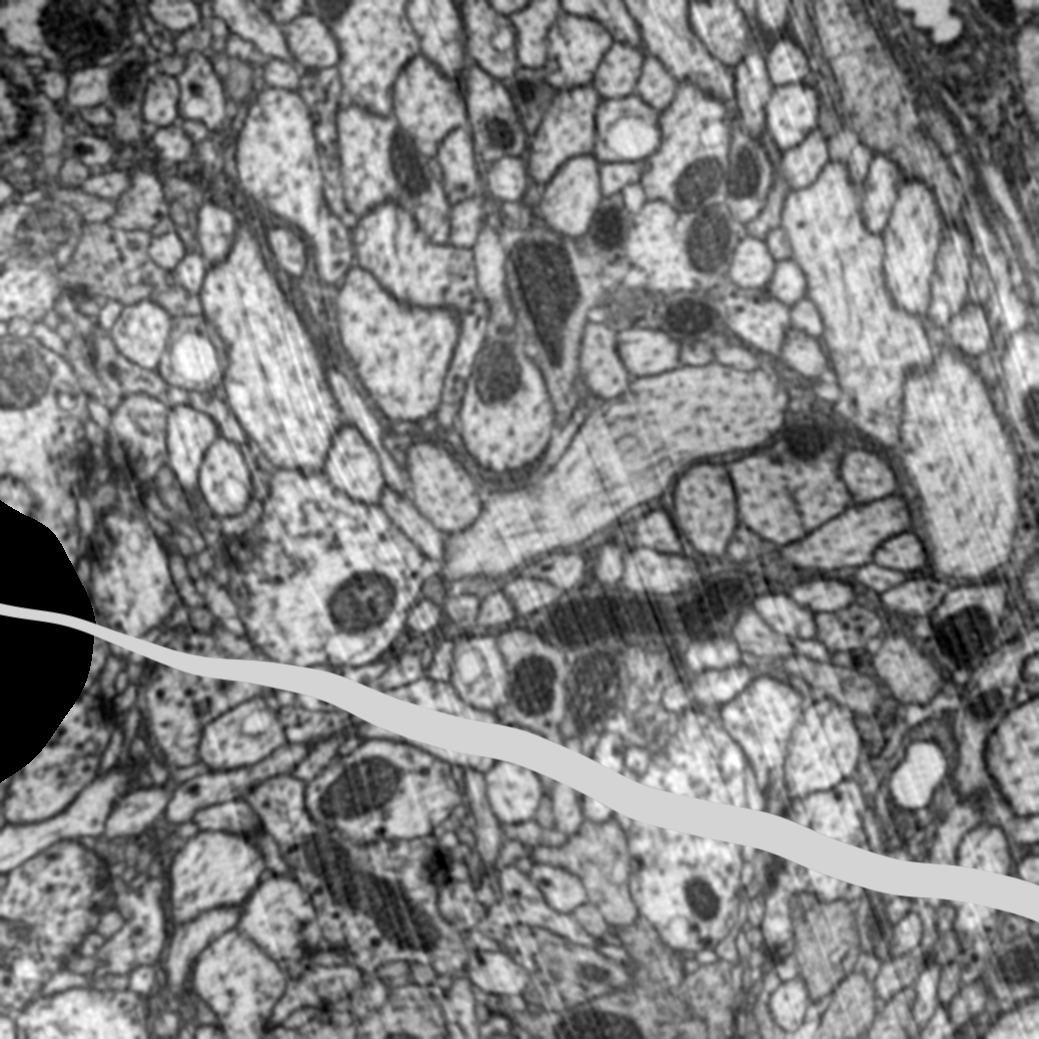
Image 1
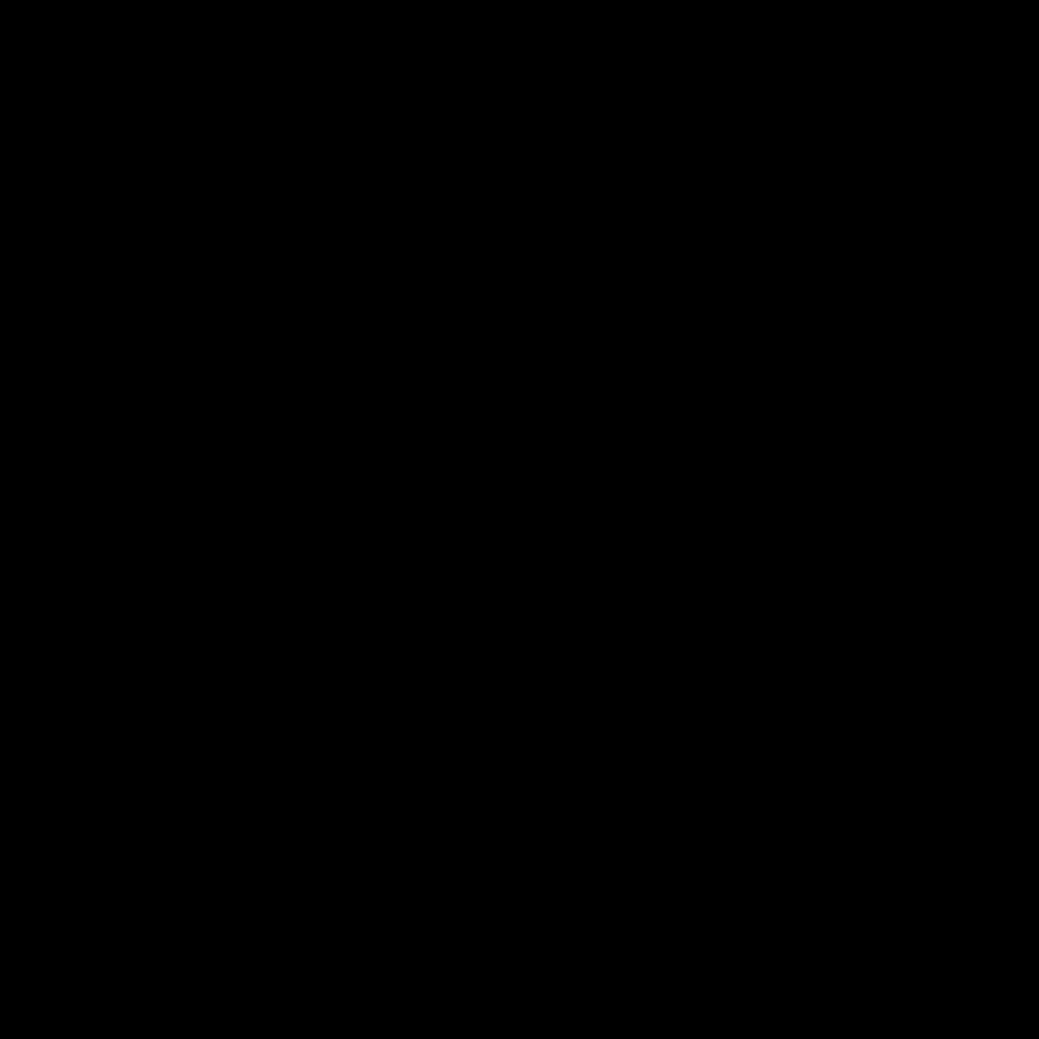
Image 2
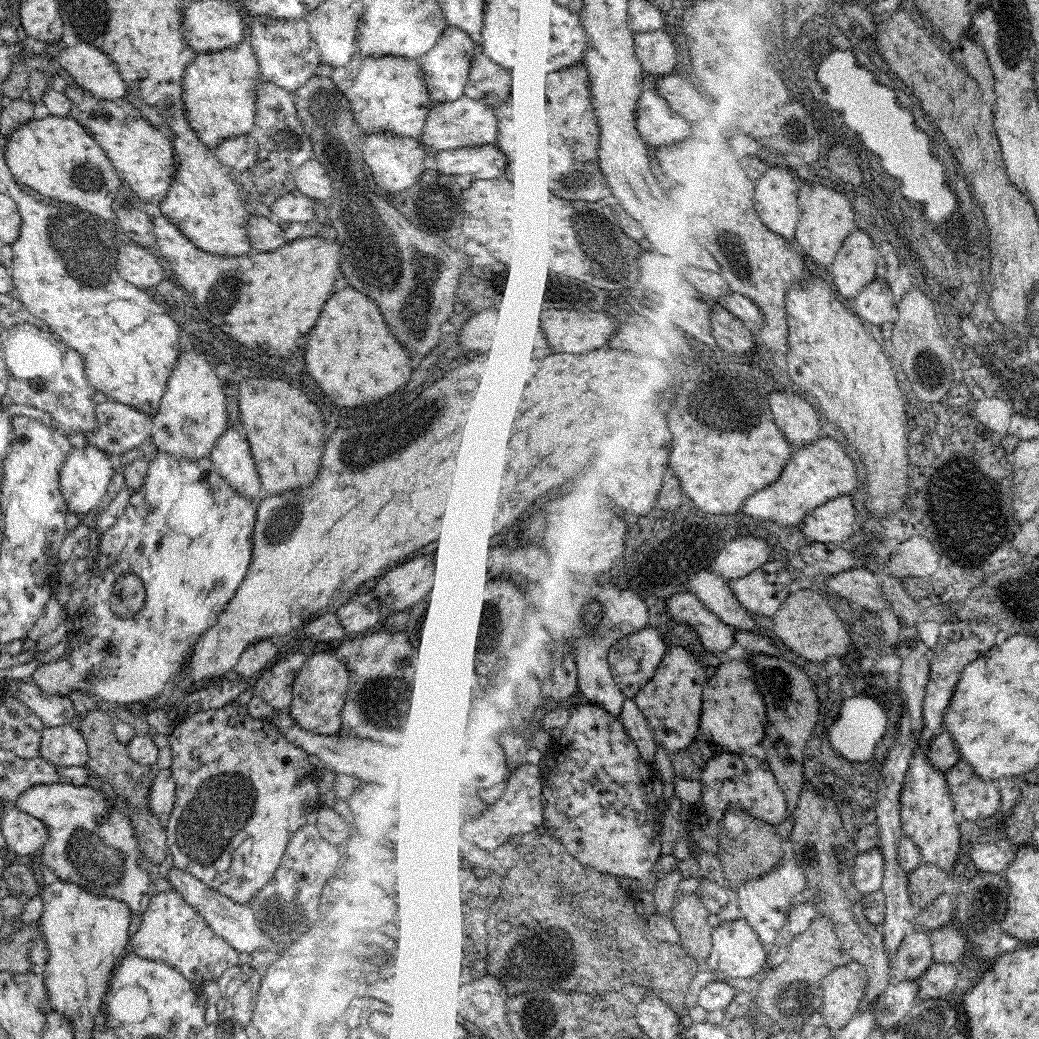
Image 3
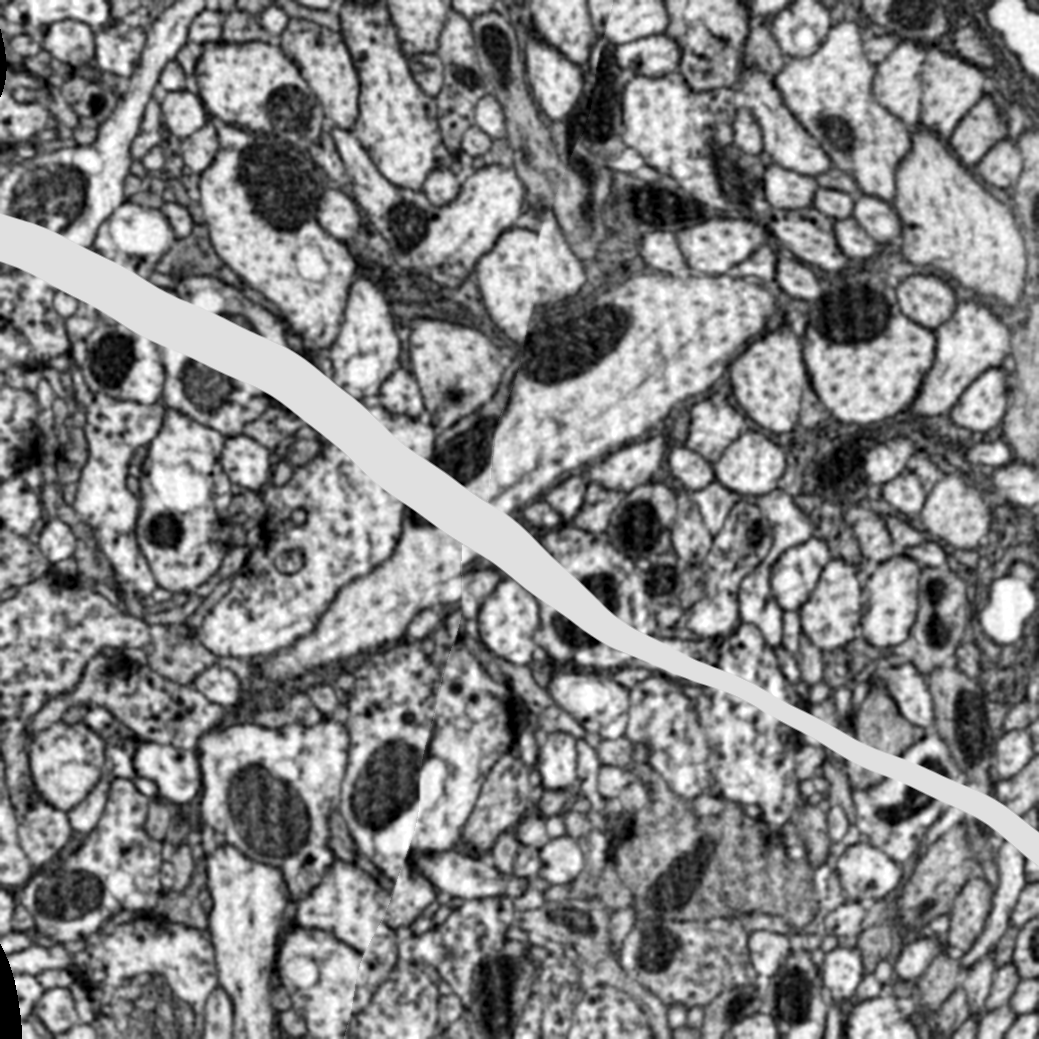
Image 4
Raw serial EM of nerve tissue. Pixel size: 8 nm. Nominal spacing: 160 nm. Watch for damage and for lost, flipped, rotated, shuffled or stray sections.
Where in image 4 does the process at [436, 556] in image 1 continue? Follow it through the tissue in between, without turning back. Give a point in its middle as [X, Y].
[399, 394]

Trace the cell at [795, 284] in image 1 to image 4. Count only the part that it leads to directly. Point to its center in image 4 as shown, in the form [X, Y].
[838, 206]

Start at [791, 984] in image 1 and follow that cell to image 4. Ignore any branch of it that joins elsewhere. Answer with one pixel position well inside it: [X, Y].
[865, 872]

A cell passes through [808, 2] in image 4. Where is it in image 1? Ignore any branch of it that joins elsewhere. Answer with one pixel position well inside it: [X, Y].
[803, 165]

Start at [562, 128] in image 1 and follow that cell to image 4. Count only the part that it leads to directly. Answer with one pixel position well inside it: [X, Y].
[558, 1]

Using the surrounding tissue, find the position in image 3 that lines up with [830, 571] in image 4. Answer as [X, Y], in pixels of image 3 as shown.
[674, 656]

